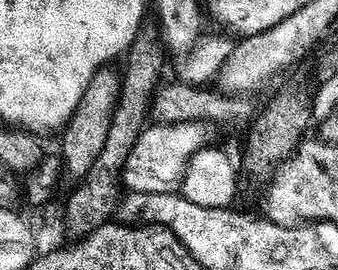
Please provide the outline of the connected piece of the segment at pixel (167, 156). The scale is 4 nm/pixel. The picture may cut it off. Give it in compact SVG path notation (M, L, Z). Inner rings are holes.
M200 122L156 124L145 129L134 144L122 173L123 185L133 194L171 194L181 185L192 158L209 145L207 125Z

